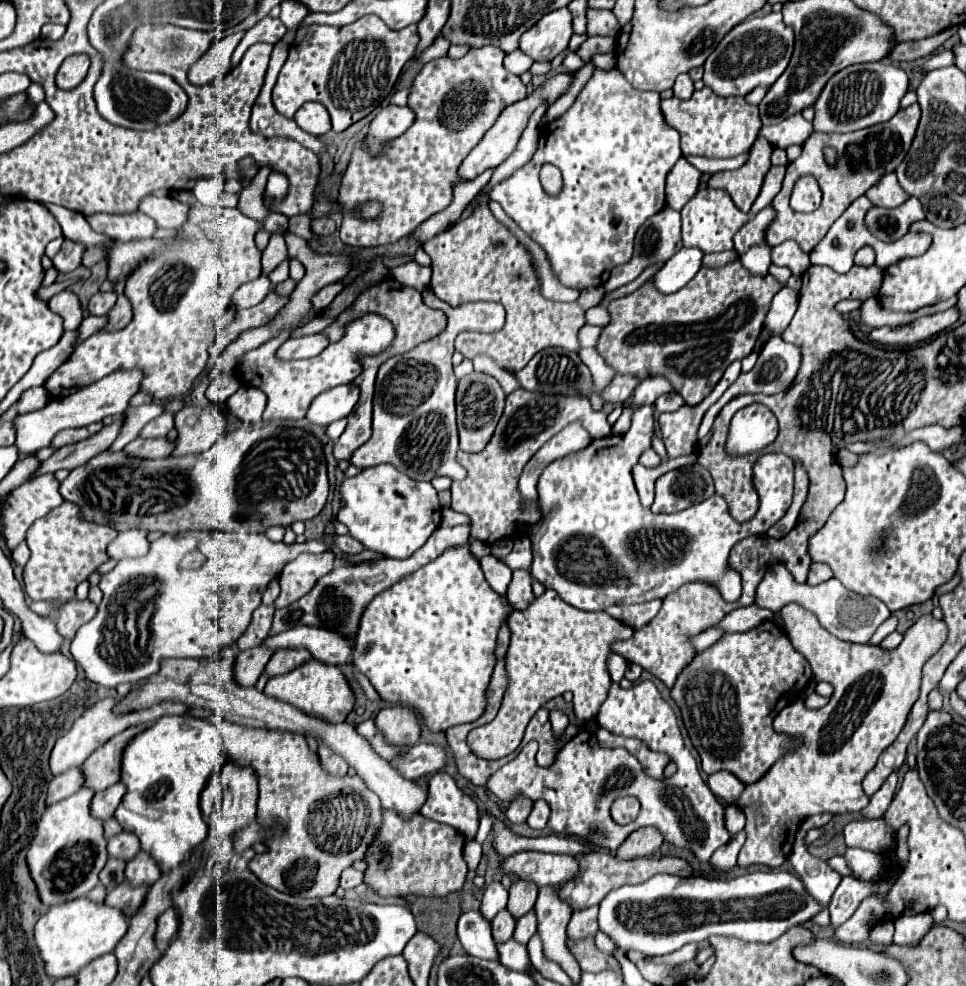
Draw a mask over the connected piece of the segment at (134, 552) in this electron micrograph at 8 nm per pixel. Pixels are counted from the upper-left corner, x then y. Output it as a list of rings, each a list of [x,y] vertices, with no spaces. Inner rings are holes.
[[[125,531],[119,533],[115,541],[109,543],[107,555],[115,561],[127,559],[127,557],[143,557],[149,551],[149,541],[147,541],[147,531]]]

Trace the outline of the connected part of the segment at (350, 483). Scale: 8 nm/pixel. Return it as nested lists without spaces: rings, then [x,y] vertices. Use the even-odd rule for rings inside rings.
[[[391,465],[363,469],[355,477],[345,477],[341,483],[341,509],[337,513],[349,535],[385,557],[407,559],[411,557],[439,527],[441,505],[437,491],[427,481],[415,481]]]

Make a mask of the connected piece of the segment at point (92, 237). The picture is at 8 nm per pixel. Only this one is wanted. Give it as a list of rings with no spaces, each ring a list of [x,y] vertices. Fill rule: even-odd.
[[[43,203],[43,207],[47,207],[53,213],[53,217],[59,221],[59,225],[63,229],[63,235],[67,239],[81,241],[81,243],[85,243],[85,247],[91,247],[91,245],[109,241],[109,237],[105,237],[101,233],[95,233],[89,227],[89,223],[85,221],[83,215],[79,215],[75,211],[69,211],[69,209],[63,209],[59,205],[51,205],[51,203]]]

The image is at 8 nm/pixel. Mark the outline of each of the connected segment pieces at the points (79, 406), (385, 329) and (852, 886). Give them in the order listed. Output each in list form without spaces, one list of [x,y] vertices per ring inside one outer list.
[[[115,371],[107,377],[103,377],[99,383],[87,385],[69,397],[53,399],[51,403],[47,403],[47,407],[39,409],[39,411],[17,415],[13,419],[13,427],[17,433],[15,445],[19,447],[21,453],[37,453],[43,447],[49,447],[51,439],[63,429],[87,427],[95,421],[101,421],[107,415],[121,415],[127,409],[129,399],[139,391],[141,379],[143,377],[139,371]]]
[[[365,313],[365,315],[353,319],[351,323],[347,323],[343,337],[337,343],[329,343],[319,355],[304,360],[281,361],[275,357],[275,351],[287,337],[289,337],[289,331],[279,333],[277,337],[269,339],[261,347],[245,353],[237,361],[237,367],[235,367],[241,383],[247,383],[247,369],[253,369],[251,377],[249,377],[251,385],[259,387],[267,395],[267,409],[263,413],[263,421],[303,419],[311,401],[319,393],[329,391],[343,383],[351,383],[355,379],[355,375],[361,373],[363,367],[361,367],[360,359],[383,353],[393,343],[395,329],[387,317],[377,315],[377,313]]]
[[[843,877],[829,903],[829,913],[831,913],[831,927],[839,927],[843,925],[853,913],[855,909],[859,907],[859,903],[869,897],[871,893],[879,891],[887,891],[889,883],[885,881],[877,881],[877,883],[871,883],[871,881],[861,881],[861,879],[855,879],[855,877]]]

